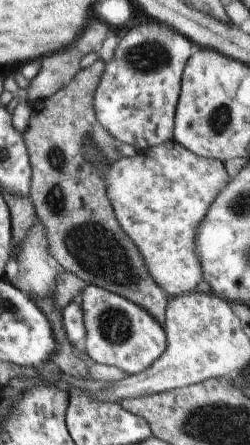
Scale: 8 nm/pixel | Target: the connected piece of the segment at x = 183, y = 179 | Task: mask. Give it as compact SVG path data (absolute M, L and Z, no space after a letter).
M168 141L145 151L138 151L135 156L125 156L106 163L102 173L104 173L105 194L111 202L115 219L121 230L133 242L133 246L137 248L153 282L161 290L165 290L168 298L196 291L197 284L203 276L201 276L201 264L197 260L193 238L209 204L213 202L213 198L217 198L217 192L227 184L229 176L223 164L214 159L190 154L189 150L185 150L174 141Z

